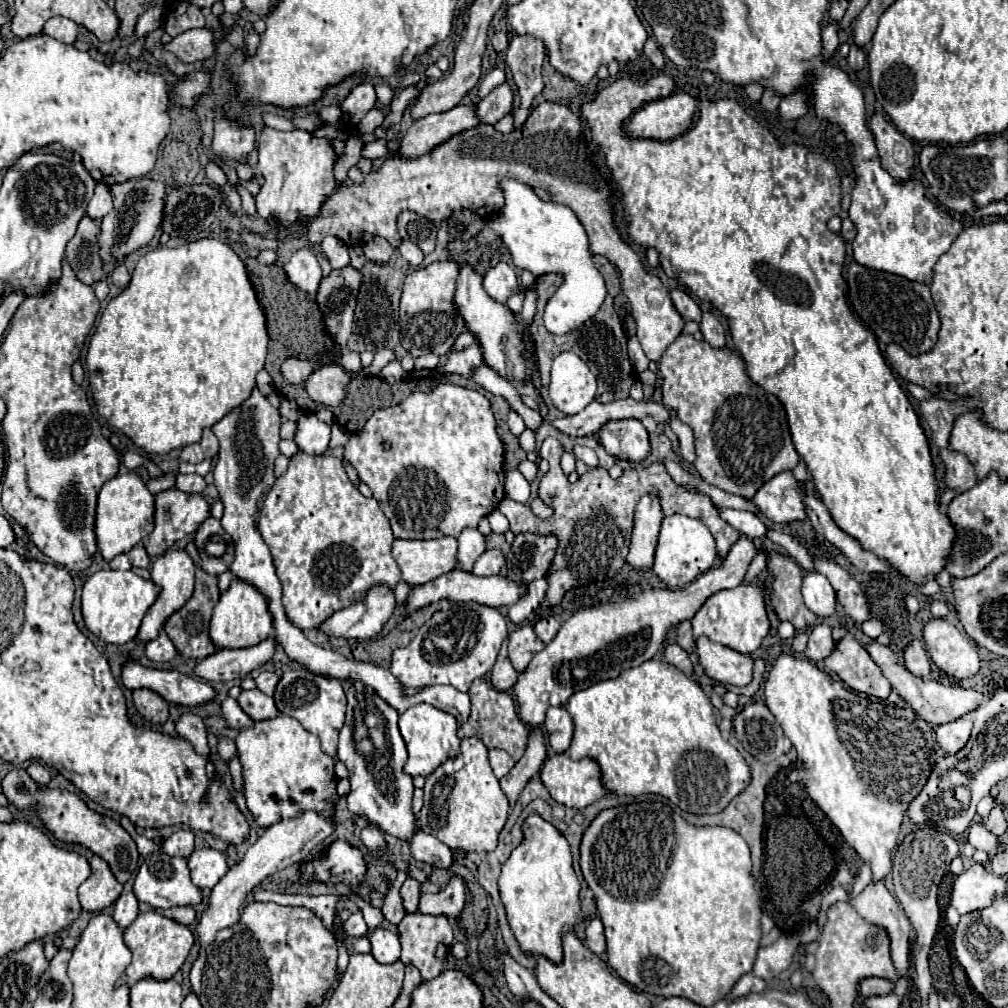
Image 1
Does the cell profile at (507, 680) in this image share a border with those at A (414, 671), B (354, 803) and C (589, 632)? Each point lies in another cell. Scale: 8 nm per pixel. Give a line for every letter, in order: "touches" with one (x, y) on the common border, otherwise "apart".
A: touches (497, 656)
B: apart
C: touches (514, 683)

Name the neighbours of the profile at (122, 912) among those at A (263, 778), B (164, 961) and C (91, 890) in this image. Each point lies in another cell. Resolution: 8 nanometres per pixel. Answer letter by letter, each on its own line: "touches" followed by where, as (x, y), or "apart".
A: apart
B: touches (131, 922)
C: touches (115, 901)

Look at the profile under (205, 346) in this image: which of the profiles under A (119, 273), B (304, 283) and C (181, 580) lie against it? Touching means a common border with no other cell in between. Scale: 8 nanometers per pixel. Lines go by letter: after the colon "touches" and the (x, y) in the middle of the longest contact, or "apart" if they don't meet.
A: touches (128, 283)
B: apart
C: apart

